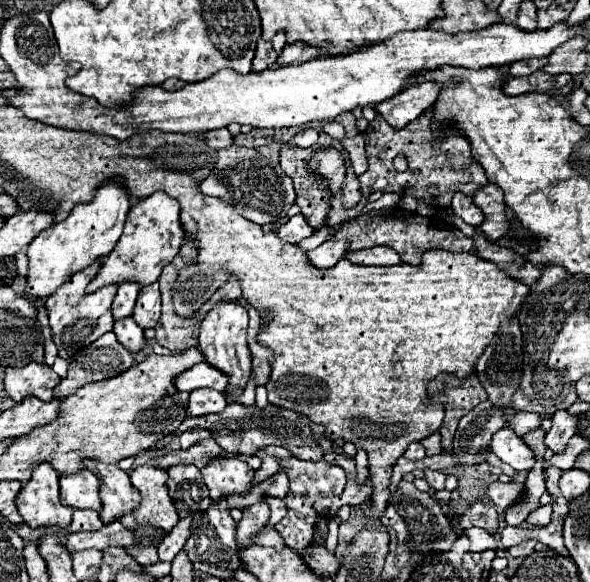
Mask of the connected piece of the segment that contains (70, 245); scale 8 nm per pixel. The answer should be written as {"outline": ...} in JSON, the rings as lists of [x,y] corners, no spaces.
{"outline":[[[109,179],[93,193],[89,203],[77,203],[67,219],[55,223],[41,231],[27,247],[29,275],[27,275],[27,295],[47,297],[61,283],[65,283],[73,273],[85,269],[95,259],[109,255],[123,233],[127,213],[131,209],[131,195],[121,183],[121,179]]]}

